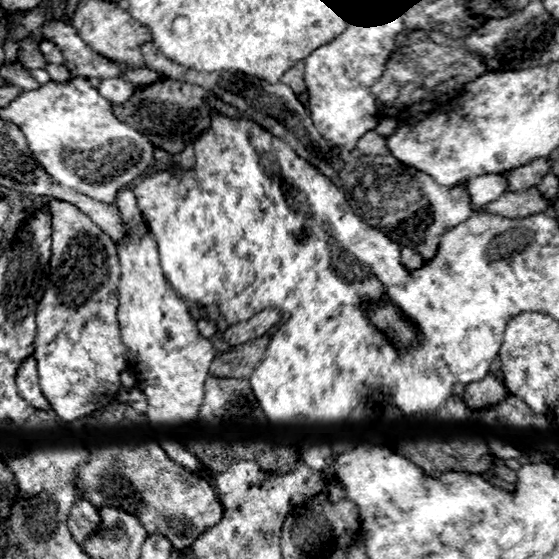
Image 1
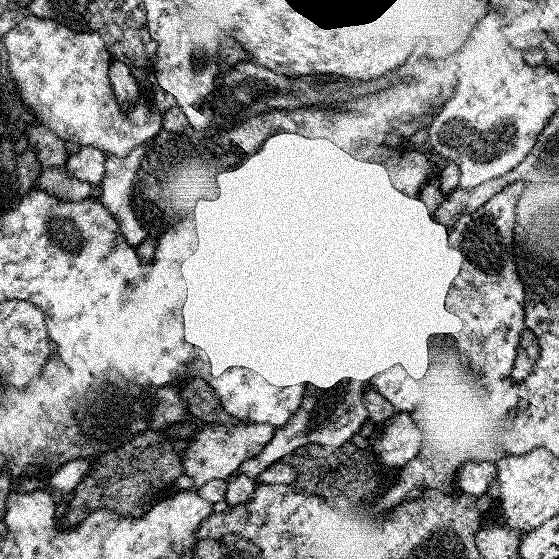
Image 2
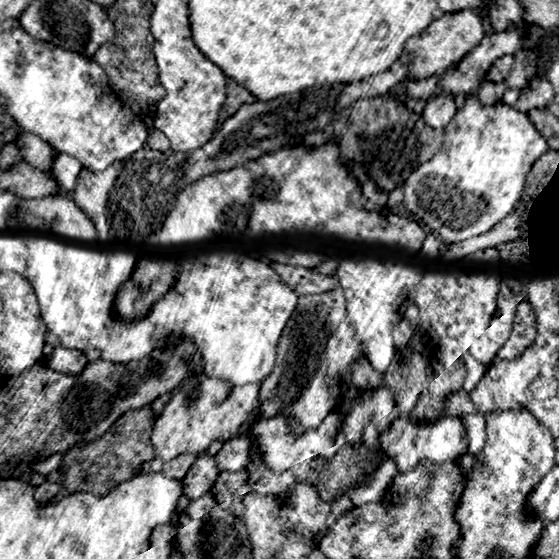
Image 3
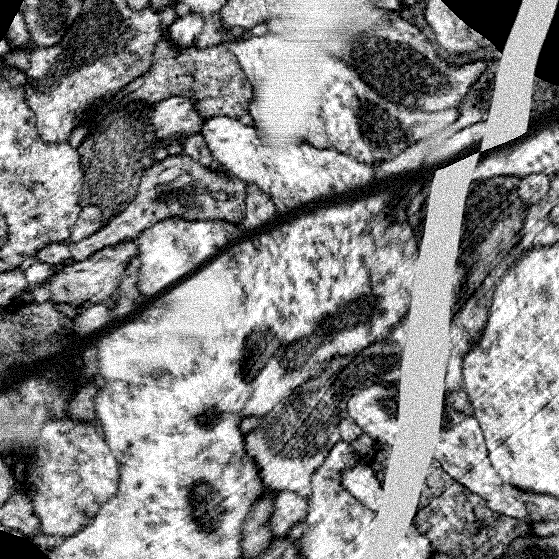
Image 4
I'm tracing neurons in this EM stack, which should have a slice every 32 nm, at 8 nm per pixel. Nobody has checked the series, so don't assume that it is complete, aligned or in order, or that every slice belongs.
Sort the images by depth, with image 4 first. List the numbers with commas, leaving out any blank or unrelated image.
4, 2, 1, 3

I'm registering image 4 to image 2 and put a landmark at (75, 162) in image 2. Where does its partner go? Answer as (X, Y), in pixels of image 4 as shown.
(284, 525)

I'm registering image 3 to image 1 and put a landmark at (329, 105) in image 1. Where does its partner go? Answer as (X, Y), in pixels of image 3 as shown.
(196, 117)

